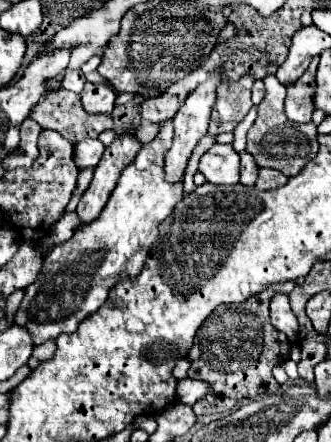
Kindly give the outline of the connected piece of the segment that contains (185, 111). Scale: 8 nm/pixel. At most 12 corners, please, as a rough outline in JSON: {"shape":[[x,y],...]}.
{"shape":[[221,70],[199,84],[173,118],[167,182],[183,182],[207,134]]}

